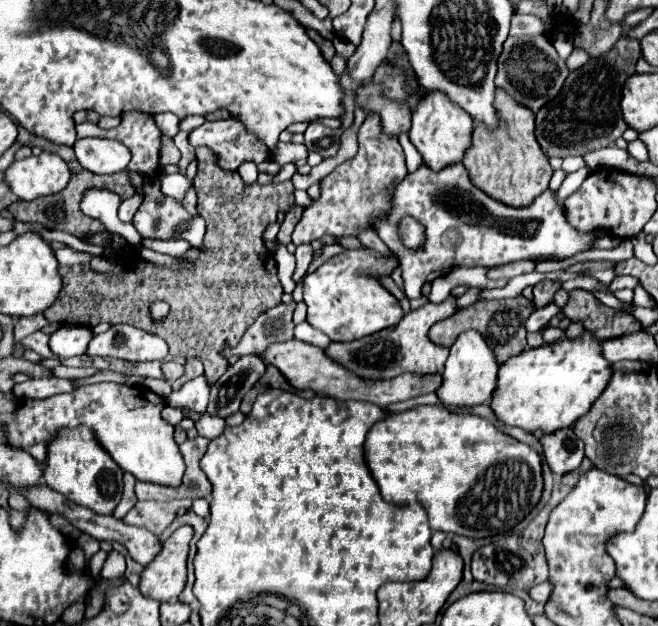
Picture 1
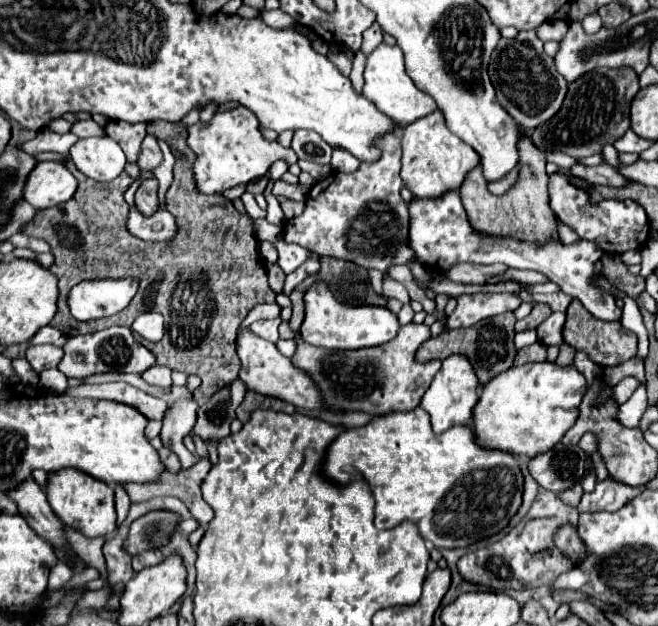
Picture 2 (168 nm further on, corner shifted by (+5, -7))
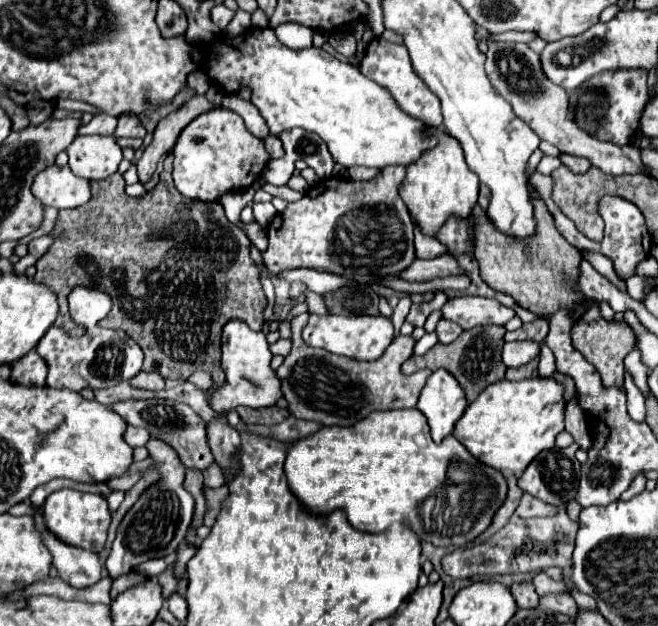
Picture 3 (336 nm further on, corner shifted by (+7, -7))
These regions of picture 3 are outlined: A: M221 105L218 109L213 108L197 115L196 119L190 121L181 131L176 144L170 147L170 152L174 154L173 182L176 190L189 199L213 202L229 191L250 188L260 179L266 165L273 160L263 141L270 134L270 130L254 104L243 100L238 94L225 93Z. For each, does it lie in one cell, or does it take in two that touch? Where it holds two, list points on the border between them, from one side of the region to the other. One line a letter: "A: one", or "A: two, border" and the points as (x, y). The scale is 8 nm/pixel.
A: two, border (222, 107), (233, 110), (254, 135), (263, 139)

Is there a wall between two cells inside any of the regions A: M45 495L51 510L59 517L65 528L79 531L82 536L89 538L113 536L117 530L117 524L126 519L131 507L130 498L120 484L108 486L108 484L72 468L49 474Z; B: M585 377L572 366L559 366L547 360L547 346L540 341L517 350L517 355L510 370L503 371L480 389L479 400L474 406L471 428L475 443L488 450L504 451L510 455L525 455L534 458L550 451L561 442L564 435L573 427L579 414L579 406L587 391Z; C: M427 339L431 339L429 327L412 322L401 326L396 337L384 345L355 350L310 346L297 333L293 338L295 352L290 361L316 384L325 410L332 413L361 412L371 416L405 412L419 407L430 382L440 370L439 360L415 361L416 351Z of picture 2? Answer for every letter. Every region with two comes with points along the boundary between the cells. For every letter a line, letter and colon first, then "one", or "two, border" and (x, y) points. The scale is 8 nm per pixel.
A: two, border (113, 486), (113, 501), (117, 523)
B: two, border (547, 360), (539, 362), (528, 361), (524, 364), (513, 366)
C: one

